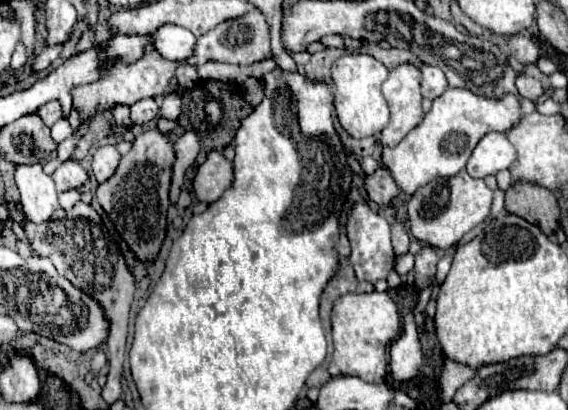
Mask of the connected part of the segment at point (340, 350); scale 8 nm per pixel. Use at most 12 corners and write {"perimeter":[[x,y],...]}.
{"perimeter":[[386,292],[332,308],[330,374],[380,384],[400,334]]}

